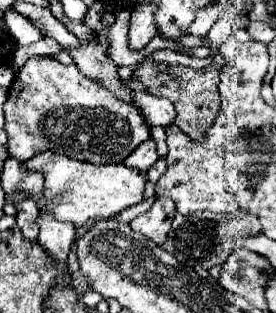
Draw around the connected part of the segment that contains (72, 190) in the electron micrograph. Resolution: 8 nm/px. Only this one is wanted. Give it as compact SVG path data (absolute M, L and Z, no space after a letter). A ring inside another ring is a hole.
M53 152L37 154L27 160L25 166L45 174L45 200L41 200L39 208L55 212L57 220L65 220L77 226L83 226L95 218L117 216L125 208L139 204L143 200L143 188L147 184L147 174L137 168L129 168L125 164L91 164ZM57 192L63 194L63 202L57 206L47 206L49 196L55 196Z

